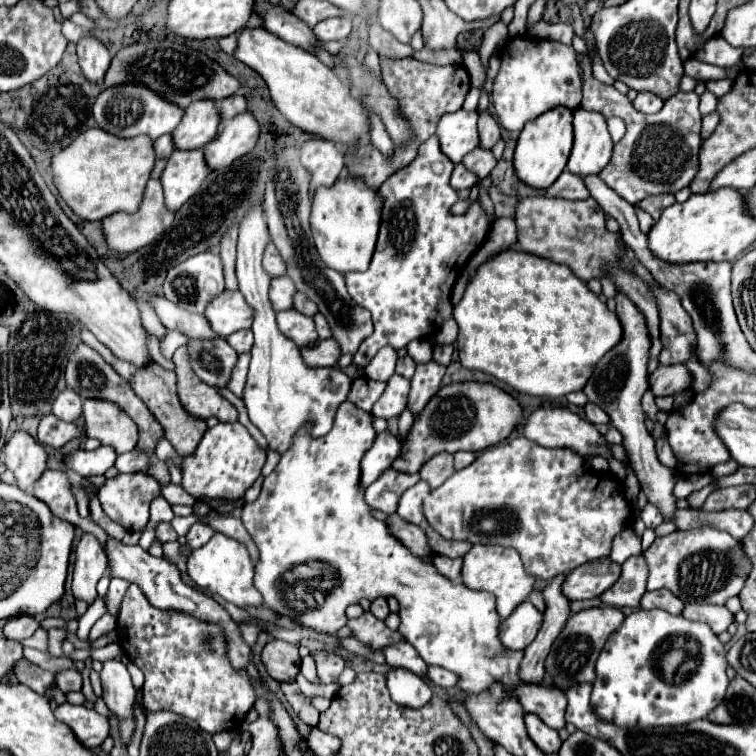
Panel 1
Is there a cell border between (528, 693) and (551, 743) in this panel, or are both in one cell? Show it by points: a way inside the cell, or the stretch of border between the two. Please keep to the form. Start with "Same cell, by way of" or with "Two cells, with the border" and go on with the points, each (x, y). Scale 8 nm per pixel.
Two cells, with the border (526, 713), (536, 714), (547, 726), (550, 726), (554, 729), (558, 729)

